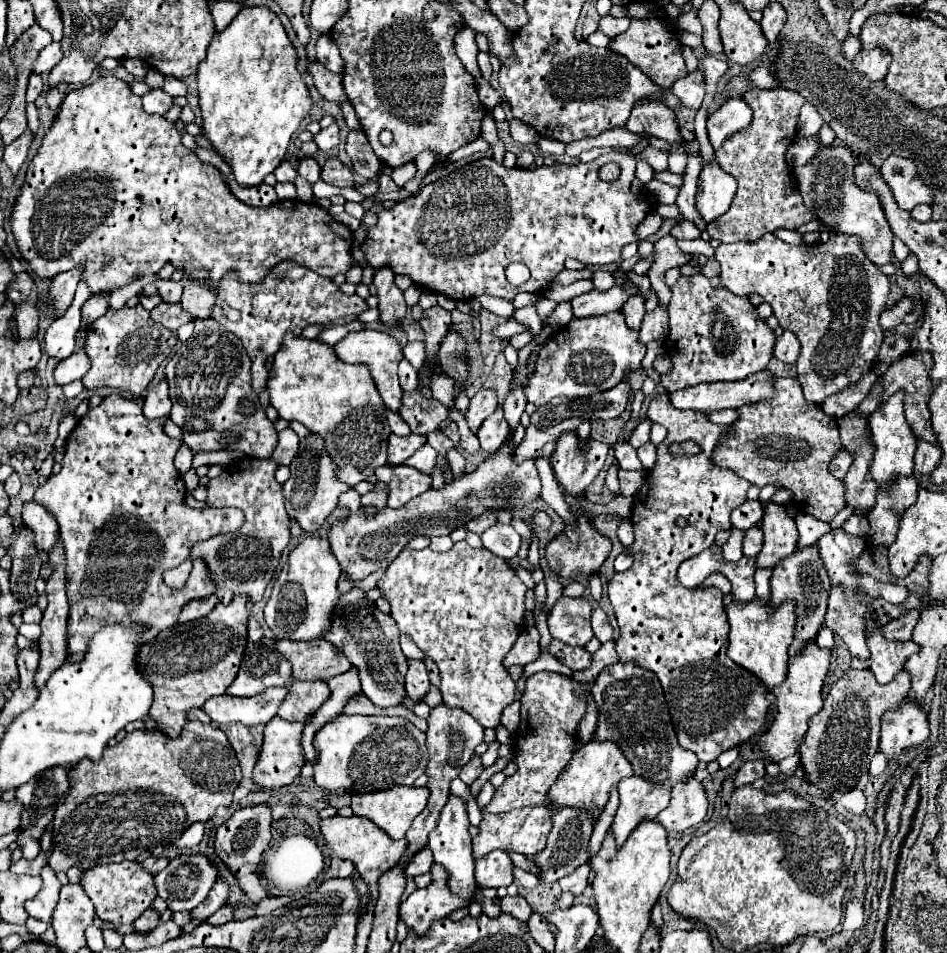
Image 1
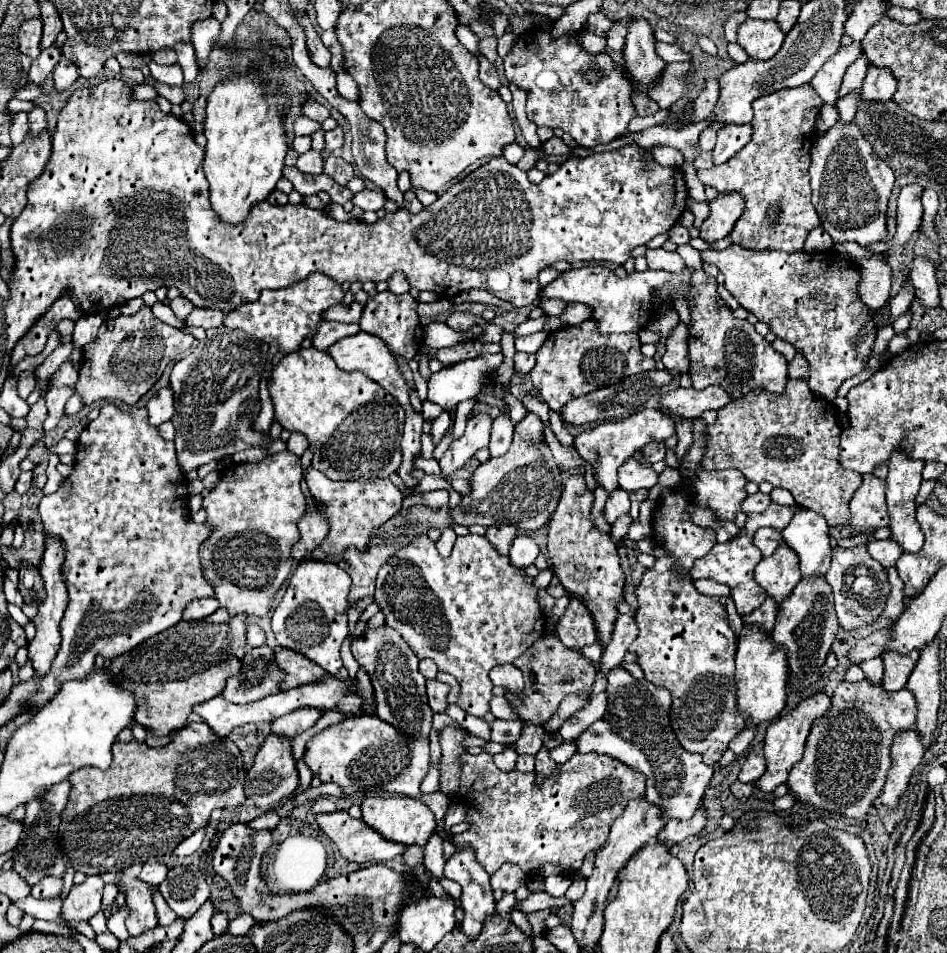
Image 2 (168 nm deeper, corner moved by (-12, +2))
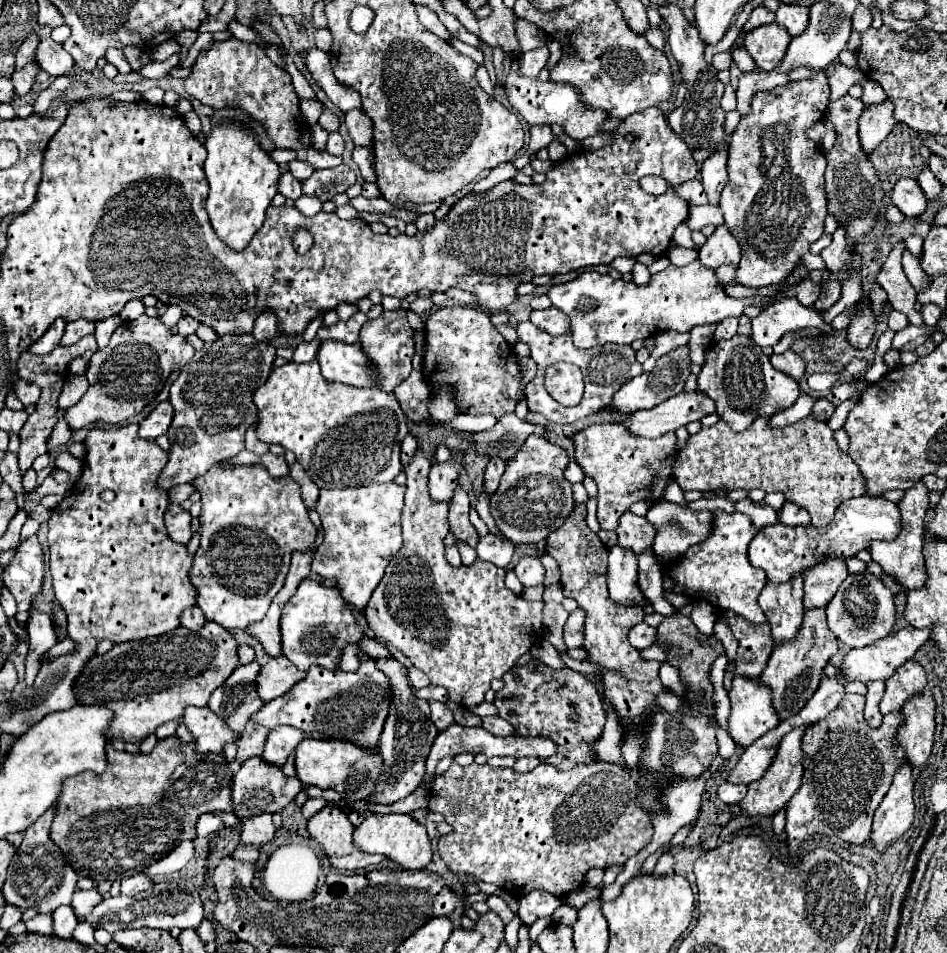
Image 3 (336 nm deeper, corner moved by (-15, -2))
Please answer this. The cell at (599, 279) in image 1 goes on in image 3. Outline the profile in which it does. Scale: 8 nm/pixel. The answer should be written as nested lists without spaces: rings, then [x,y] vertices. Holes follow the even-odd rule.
[[[696,259],[686,267],[668,265],[664,271],[652,275],[652,281],[646,287],[624,283],[622,279],[612,279],[610,275],[600,275],[596,271],[584,271],[572,281],[552,285],[546,295],[556,309],[568,317],[578,317],[578,339],[574,339],[574,345],[578,349],[590,349],[606,343],[632,343],[658,331],[688,333],[698,325],[720,323],[726,317],[740,317],[744,307],[762,307],[762,303],[774,299],[780,293],[782,291],[776,291],[768,297],[756,295],[746,299],[728,297],[722,285],[716,281],[714,271],[706,269]]]

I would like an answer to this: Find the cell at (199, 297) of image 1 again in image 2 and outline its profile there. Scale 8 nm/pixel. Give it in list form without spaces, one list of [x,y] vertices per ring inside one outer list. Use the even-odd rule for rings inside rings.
[[[193,309],[193,313],[187,317],[187,323],[191,327],[203,327],[203,329],[211,329],[211,327],[219,327],[223,323],[225,313],[217,313],[215,309]]]

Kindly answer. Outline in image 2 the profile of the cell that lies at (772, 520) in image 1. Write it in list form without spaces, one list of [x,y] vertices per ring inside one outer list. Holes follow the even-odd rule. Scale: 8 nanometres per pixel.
[[[785,541],[777,547],[777,553],[761,559],[755,569],[755,581],[775,599],[777,605],[791,593],[799,579],[801,571],[797,555],[785,545]]]

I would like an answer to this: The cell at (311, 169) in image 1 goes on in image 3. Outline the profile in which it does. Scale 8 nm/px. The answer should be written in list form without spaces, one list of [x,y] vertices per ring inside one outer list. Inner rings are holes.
[[[296,159],[296,161],[290,161],[290,173],[292,173],[298,181],[304,181],[304,179],[310,177],[310,167],[308,167],[308,163]]]

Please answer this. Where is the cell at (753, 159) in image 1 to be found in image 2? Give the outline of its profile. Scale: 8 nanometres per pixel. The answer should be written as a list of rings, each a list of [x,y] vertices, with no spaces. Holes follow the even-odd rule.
[[[809,83],[759,97],[753,101],[755,119],[751,121],[751,141],[725,165],[711,167],[711,171],[697,171],[699,181],[717,187],[717,191],[743,193],[745,211],[733,227],[733,243],[753,249],[797,251],[803,249],[807,233],[819,227],[819,215],[811,205],[807,169],[809,151],[815,141],[815,119],[821,105],[821,97]]]

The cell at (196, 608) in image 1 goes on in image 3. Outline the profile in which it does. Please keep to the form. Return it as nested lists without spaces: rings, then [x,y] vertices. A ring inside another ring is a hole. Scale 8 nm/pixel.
[[[190,607],[190,609],[184,609],[184,613],[180,613],[180,625],[184,625],[186,629],[202,629],[202,625],[206,623],[204,619],[204,613],[198,609],[198,607]]]

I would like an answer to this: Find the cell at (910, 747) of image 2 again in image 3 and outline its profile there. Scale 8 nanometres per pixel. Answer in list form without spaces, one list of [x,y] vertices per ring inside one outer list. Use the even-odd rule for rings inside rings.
[[[908,763],[896,771],[890,791],[874,813],[870,841],[876,851],[884,853],[898,837],[902,837],[914,821],[914,801],[912,801],[912,769]]]

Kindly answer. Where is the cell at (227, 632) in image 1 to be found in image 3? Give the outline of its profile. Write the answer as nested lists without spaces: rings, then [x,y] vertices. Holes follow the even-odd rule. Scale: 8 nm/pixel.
[[[206,621],[200,631],[188,631],[184,627],[174,629],[172,633],[160,637],[146,637],[144,641],[126,641],[114,645],[104,655],[94,655],[76,677],[76,703],[78,705],[104,705],[112,709],[114,719],[110,729],[106,729],[106,739],[120,739],[122,743],[140,743],[148,733],[156,731],[158,725],[182,719],[182,713],[188,705],[208,705],[212,691],[222,685],[224,679],[232,675],[238,667],[236,639],[214,621]]]

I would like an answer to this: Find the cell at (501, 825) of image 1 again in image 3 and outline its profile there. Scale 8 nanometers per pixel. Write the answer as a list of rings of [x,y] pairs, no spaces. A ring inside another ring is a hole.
[[[602,761],[576,765],[576,769],[570,771],[556,771],[552,765],[538,765],[524,775],[490,765],[472,763],[460,767],[452,763],[444,775],[436,777],[428,793],[428,809],[444,815],[444,821],[454,827],[450,835],[440,837],[438,853],[458,883],[462,887],[478,881],[494,883],[516,899],[534,889],[564,897],[584,885],[590,867],[606,869],[610,865],[624,865],[650,843],[654,833],[650,815],[638,807],[636,779],[626,767]]]

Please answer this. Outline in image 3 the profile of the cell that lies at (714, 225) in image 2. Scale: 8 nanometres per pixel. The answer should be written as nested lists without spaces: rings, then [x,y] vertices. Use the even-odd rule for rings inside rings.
[[[726,225],[716,227],[714,235],[708,237],[706,245],[698,251],[698,259],[704,267],[716,271],[720,265],[736,267],[740,263],[740,245]]]

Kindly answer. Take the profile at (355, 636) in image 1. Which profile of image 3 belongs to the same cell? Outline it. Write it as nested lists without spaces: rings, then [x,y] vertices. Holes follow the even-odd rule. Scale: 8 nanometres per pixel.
[[[392,657],[378,659],[376,663],[390,677],[390,683],[394,689],[394,699],[392,699],[390,715],[386,719],[384,731],[380,735],[380,745],[378,745],[378,753],[384,761],[384,773],[382,773],[382,779],[376,783],[374,795],[368,797],[366,801],[390,805],[390,803],[396,803],[396,801],[408,797],[420,785],[422,775],[424,775],[424,761],[430,753],[430,747],[432,747],[436,735],[438,735],[438,729],[434,727],[434,723],[428,717],[428,701],[412,695],[408,677],[406,677],[408,669]]]

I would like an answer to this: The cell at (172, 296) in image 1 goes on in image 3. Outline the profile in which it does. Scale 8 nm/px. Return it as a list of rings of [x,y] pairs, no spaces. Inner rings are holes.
[[[184,315],[180,321],[178,321],[178,333],[182,335],[182,337],[188,337],[188,335],[192,335],[192,333],[196,333],[196,329],[198,329],[198,321],[194,321],[192,317],[188,317],[188,315]]]

